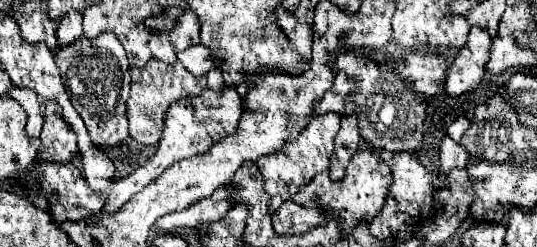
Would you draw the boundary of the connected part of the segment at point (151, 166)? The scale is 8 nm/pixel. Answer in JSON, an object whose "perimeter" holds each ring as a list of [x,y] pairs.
{"perimeter":[[[225,85],[221,89],[221,93],[215,93],[213,89],[205,89],[205,95],[201,95],[201,97],[185,97],[185,101],[175,101],[169,107],[169,113],[165,117],[163,137],[159,141],[155,155],[127,177],[113,181],[103,211],[95,213],[93,217],[101,219],[109,213],[115,213],[117,209],[121,209],[121,205],[125,205],[125,201],[129,201],[133,195],[137,195],[141,189],[145,189],[153,179],[157,179],[169,165],[173,165],[181,159],[205,153],[219,139],[233,135],[237,131],[237,123],[239,123],[241,113],[243,113],[241,95],[237,93],[235,87],[229,87],[229,85]]]}

